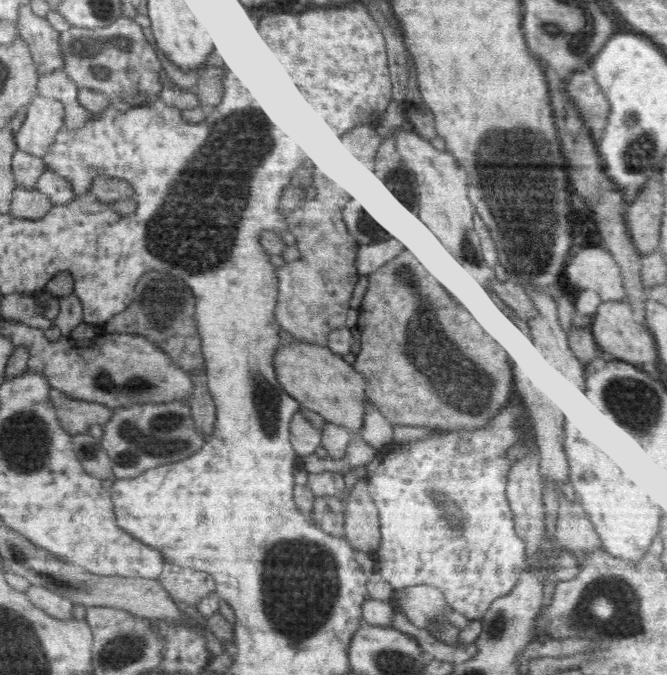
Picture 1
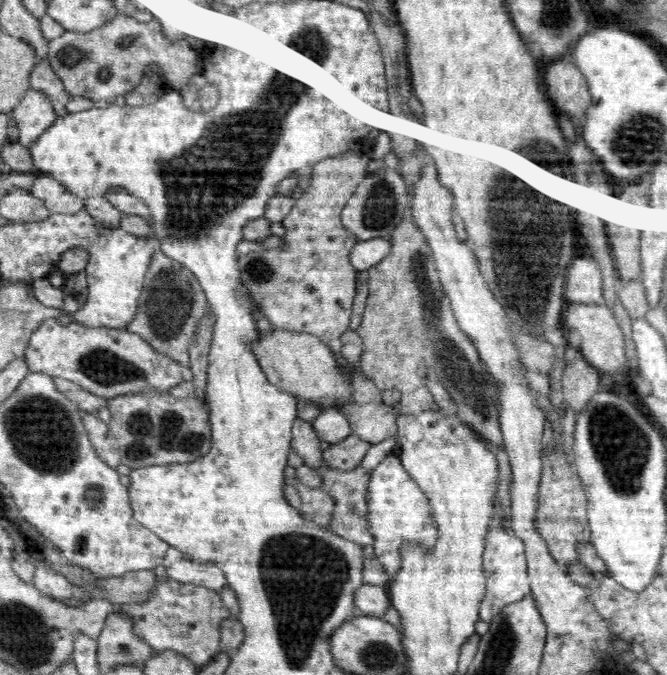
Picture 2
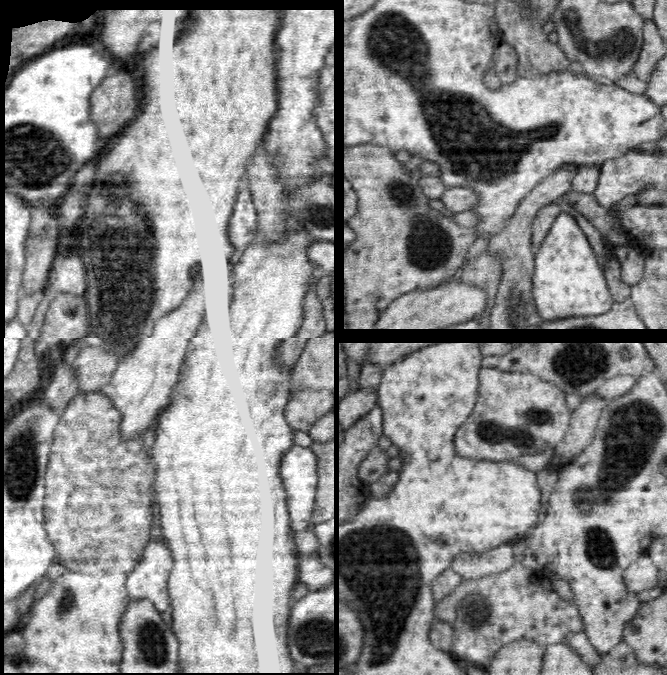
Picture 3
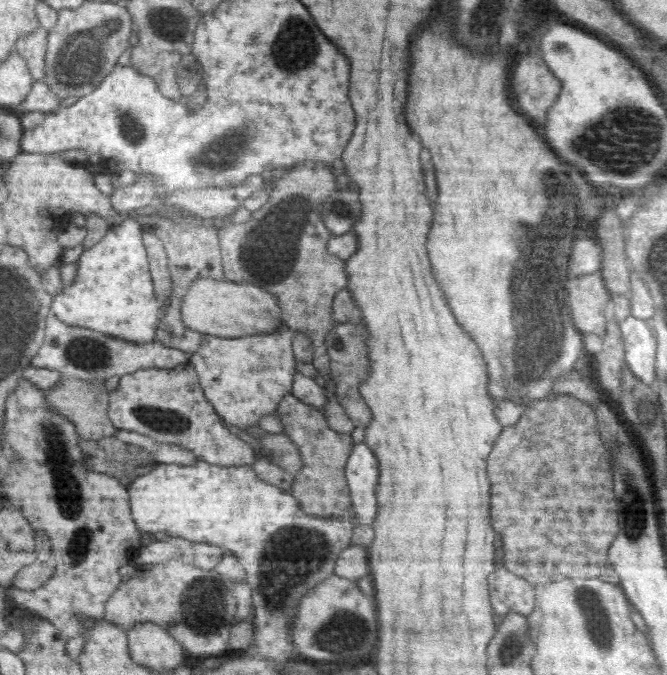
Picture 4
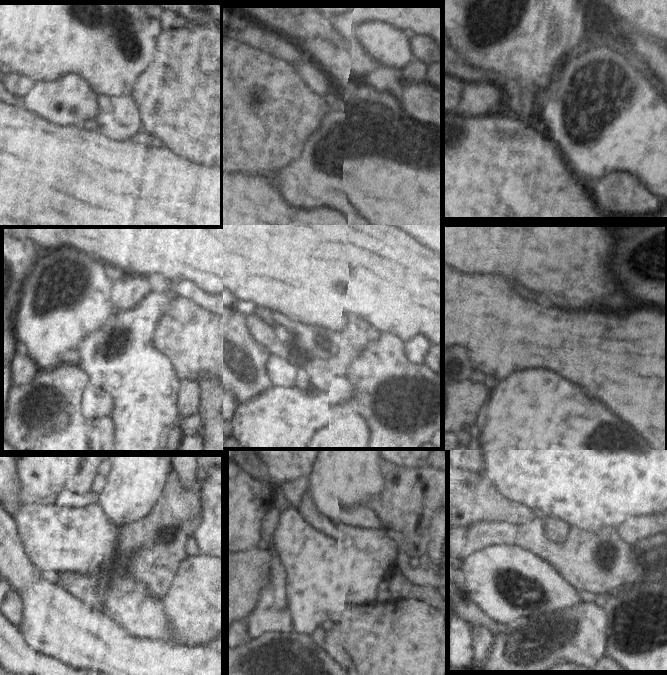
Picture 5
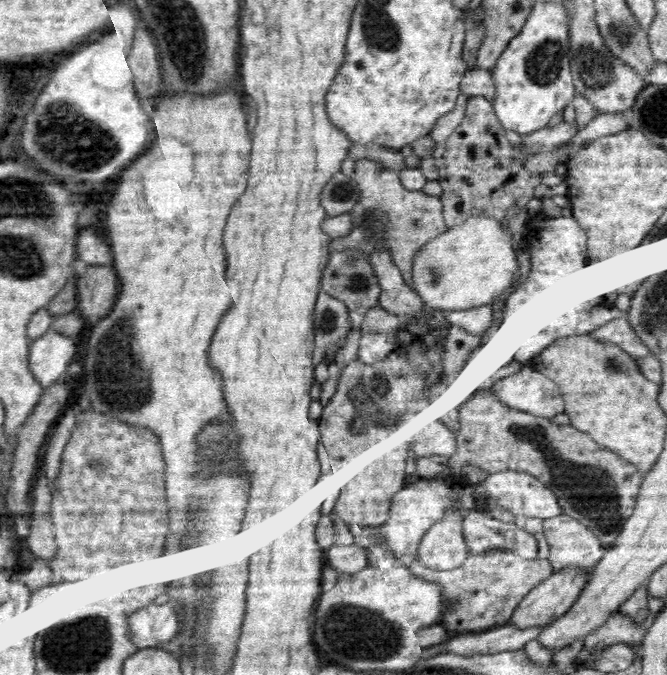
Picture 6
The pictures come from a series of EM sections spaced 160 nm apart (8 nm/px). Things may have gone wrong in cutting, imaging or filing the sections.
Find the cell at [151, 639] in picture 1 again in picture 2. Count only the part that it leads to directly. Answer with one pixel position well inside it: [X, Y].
[116, 645]

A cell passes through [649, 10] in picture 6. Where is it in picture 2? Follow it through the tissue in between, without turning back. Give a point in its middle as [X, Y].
[41, 79]

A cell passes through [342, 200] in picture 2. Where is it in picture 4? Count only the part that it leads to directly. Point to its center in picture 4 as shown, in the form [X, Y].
[282, 249]

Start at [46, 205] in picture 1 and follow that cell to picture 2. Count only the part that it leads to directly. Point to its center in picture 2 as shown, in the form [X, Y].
[19, 206]

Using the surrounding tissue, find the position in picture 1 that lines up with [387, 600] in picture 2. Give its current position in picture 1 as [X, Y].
[376, 602]

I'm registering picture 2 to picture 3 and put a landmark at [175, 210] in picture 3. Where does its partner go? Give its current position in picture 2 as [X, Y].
[483, 205]

